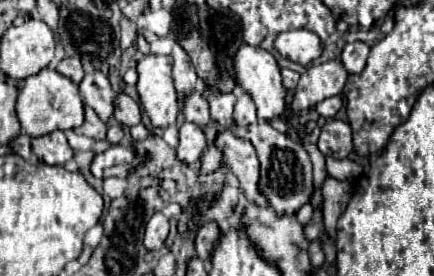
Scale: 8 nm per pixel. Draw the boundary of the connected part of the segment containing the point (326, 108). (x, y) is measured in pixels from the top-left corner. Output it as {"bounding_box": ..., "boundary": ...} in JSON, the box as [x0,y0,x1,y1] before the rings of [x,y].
{"bounding_box":[317,95,345,117],"boundary":[[[335,95],[335,97],[329,97],[329,99],[325,99],[325,101],[321,101],[319,105],[317,105],[317,113],[321,115],[321,117],[335,117],[337,115],[337,111],[343,107],[345,103],[343,103],[343,99],[339,97],[339,95]]]}

